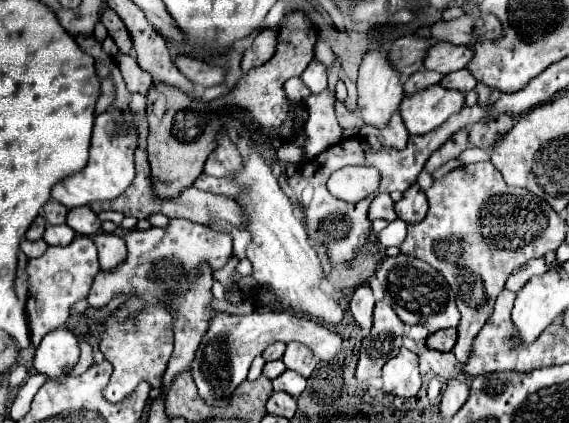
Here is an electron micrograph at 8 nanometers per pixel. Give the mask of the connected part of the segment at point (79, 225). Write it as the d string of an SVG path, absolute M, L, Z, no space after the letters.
M77 207L67 213L67 225L81 235L95 235L101 231L99 217L91 211L91 207Z

